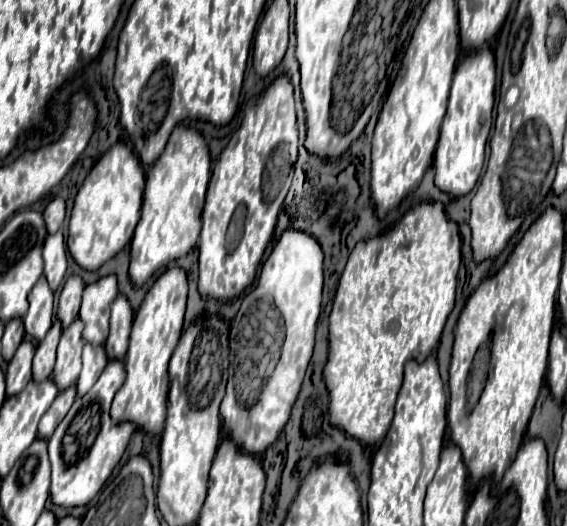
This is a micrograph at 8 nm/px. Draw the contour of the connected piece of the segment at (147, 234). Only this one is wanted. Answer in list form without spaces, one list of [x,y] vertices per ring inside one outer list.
[[[177,124],[167,140],[163,154],[147,172],[141,218],[129,250],[129,278],[133,284],[145,284],[159,268],[195,248],[201,230],[201,210],[209,178],[211,156],[205,138],[195,128]]]

